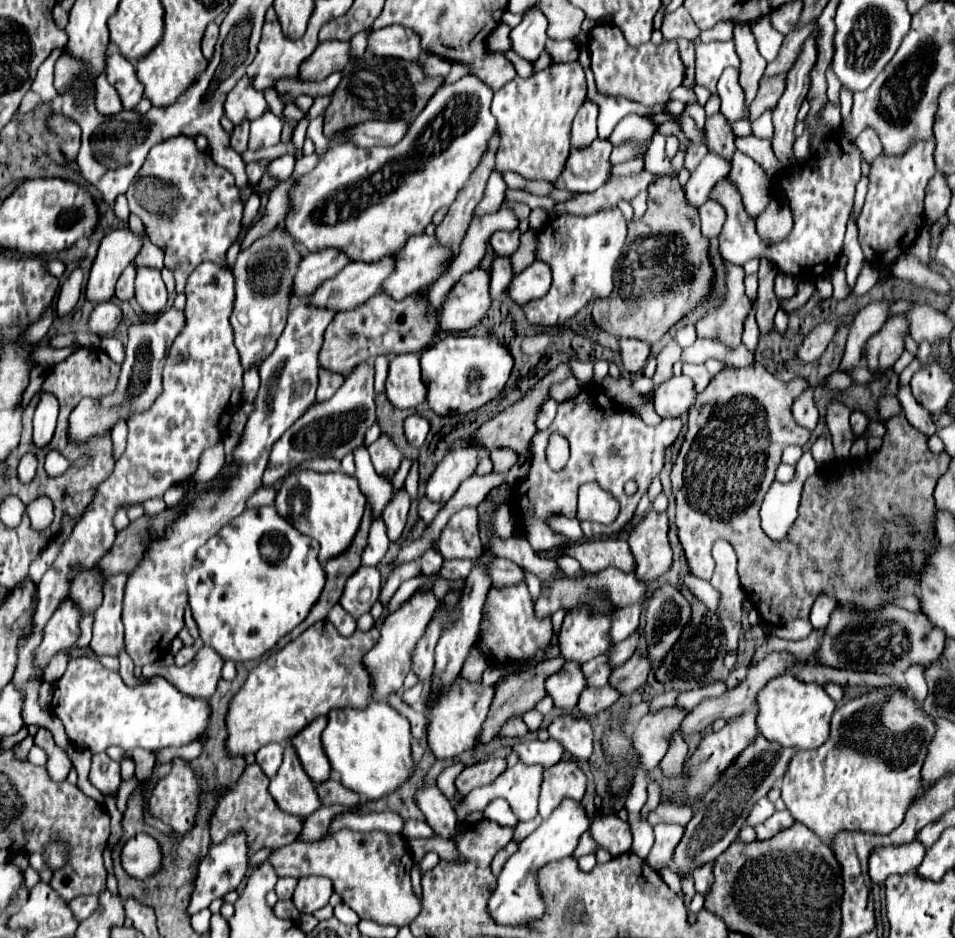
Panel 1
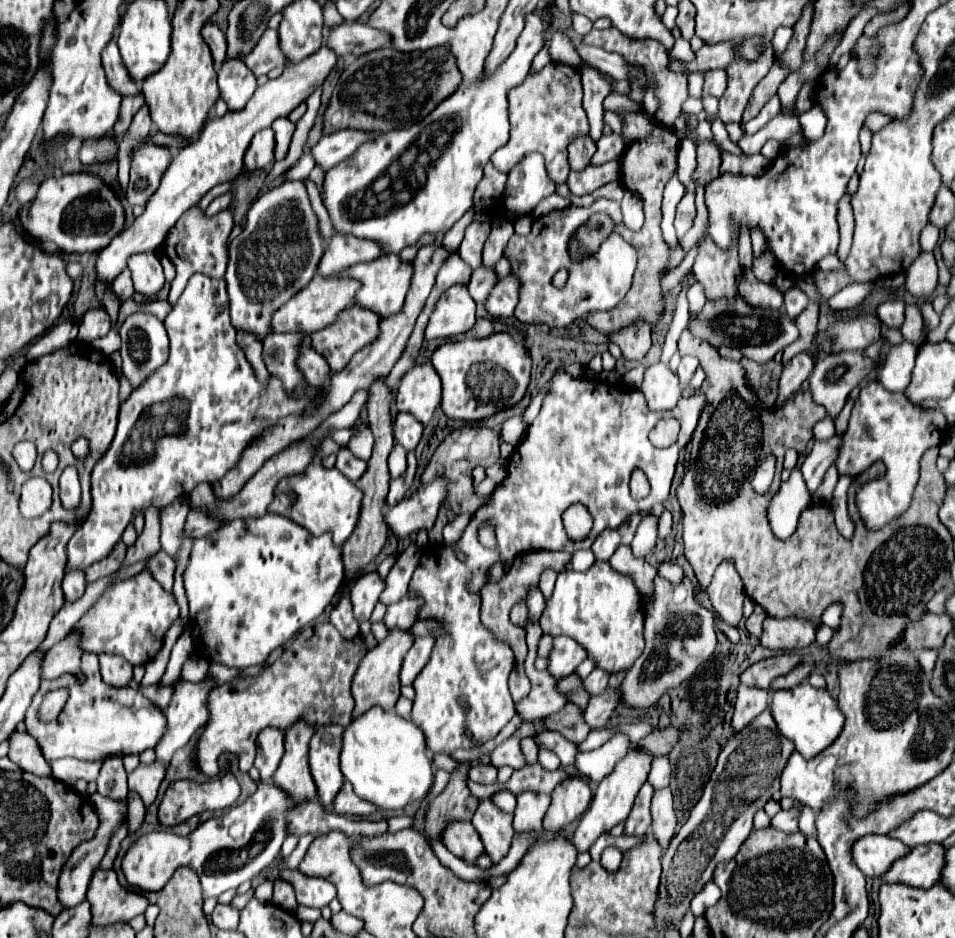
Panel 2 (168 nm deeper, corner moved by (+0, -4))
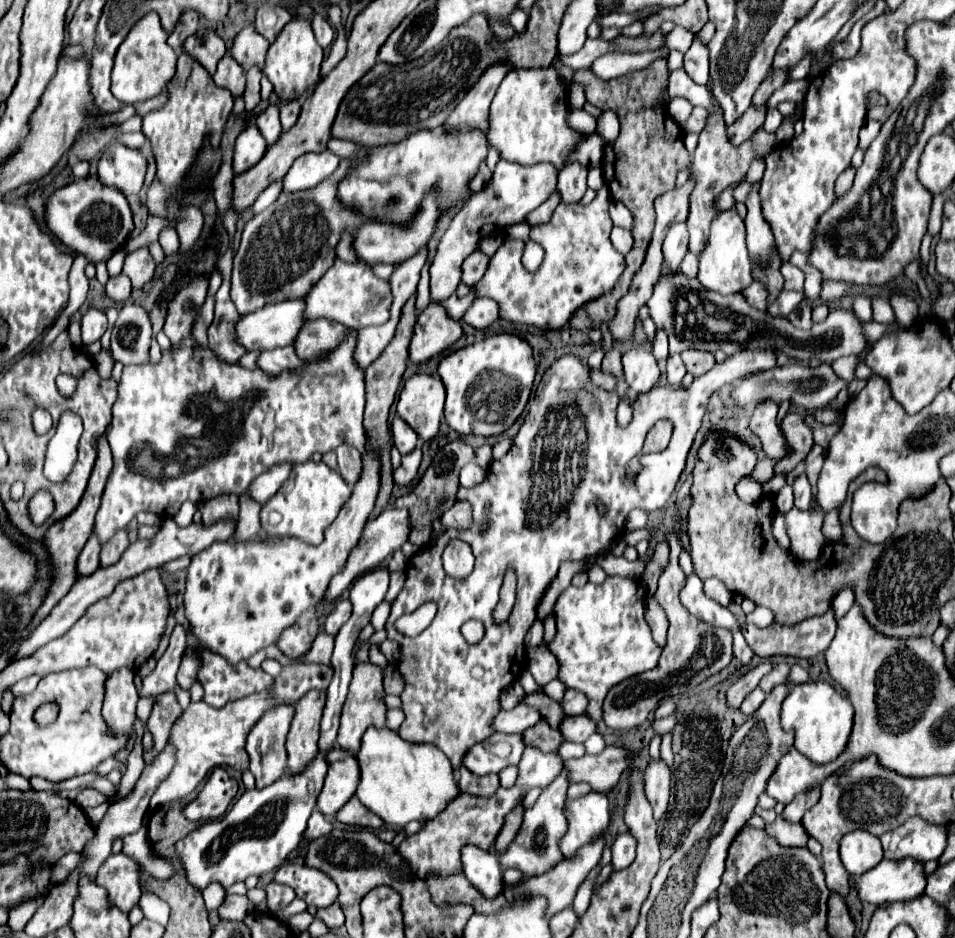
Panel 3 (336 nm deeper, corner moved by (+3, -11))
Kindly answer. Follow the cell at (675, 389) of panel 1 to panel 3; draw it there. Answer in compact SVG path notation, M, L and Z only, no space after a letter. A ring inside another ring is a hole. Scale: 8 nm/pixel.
M644 346L630 348L626 354L622 354L622 368L624 368L624 380L636 394L650 392L656 380L660 378L656 358Z

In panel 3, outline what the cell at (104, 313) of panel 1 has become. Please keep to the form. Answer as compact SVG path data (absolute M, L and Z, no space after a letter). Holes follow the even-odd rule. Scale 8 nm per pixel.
M90 308L82 316L82 342L84 344L94 344L96 340L102 338L106 328L108 328L106 314L102 310L98 310L98 308Z

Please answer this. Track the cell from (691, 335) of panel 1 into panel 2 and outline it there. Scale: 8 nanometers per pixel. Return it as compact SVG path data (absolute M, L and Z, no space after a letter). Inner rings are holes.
M699 283L691 285L691 289L687 291L687 299L689 299L689 315L697 315L701 313L703 305L705 305L705 295Z

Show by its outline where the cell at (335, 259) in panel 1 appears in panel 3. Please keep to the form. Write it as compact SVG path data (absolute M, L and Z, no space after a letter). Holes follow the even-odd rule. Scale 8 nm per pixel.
M428 196L428 200L424 200L424 204L420 204L420 206L422 206L422 210L418 212L416 220L412 220L412 224L408 224L408 228L396 228L394 224L380 224L380 220L366 220L354 240L356 254L368 264L378 264L378 262L400 264L400 262L412 258L420 248L424 248L430 242L432 234L438 228L438 222L440 222L440 208L436 208L436 200L432 200L432 196Z

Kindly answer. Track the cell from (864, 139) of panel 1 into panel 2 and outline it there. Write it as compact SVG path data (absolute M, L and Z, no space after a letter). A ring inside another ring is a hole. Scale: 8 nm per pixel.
M873 113L871 117L865 119L865 127L867 127L871 133L877 133L877 131L883 129L887 123L889 123L889 117L887 117L887 115L879 115L879 113L877 113L877 117L875 117L875 113Z

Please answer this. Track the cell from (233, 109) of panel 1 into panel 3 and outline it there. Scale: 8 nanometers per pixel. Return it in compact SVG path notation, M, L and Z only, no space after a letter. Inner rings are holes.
M224 56L218 64L216 74L212 76L216 86L220 88L228 88L234 96L244 92L246 86L246 78L244 78L244 70L240 68L240 64L236 64L236 60L232 60L232 56Z

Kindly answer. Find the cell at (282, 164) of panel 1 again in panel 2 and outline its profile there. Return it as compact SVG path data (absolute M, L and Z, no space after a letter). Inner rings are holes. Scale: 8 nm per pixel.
M279 117L273 121L271 127L275 131L275 161L283 161L287 157L287 151L289 151L295 123L287 121L287 117Z

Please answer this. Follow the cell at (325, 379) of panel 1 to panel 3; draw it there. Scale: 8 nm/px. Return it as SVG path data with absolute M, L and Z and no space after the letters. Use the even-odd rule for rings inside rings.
M292 346L284 348L274 348L272 352L260 352L258 356L258 368L268 372L268 374L280 374L284 370L296 370L302 368L302 360L296 356Z

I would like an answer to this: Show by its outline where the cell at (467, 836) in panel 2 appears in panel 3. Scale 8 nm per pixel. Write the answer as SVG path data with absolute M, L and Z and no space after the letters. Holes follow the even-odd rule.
M464 846L462 864L464 876L484 898L496 898L504 892L504 880L500 876L500 862L496 854L484 852L476 846Z

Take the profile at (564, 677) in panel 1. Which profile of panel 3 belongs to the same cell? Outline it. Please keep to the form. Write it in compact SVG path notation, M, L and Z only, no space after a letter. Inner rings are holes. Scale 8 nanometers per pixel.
M518 704L512 710L500 710L496 720L492 720L492 730L504 732L504 734L522 734L538 720L540 720L540 714L534 708L526 704Z

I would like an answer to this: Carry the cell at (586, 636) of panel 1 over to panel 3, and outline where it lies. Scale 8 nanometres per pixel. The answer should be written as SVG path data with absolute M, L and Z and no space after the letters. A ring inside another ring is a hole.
M540 644L536 648L528 648L528 666L526 668L532 672L536 684L542 688L550 680L556 678L558 660L556 656L552 656L552 652L548 652L548 648L544 648L544 644Z

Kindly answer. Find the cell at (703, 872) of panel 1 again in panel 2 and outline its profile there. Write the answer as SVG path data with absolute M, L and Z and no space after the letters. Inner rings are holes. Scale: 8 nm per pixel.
M709 881L709 883L705 885L705 889L701 889L701 891L693 897L693 901L691 901L691 911L693 911L693 915L695 915L695 917L697 917L697 915L703 915L709 905L715 905L715 903L719 901L719 897L721 897L719 887L717 887L713 881Z

